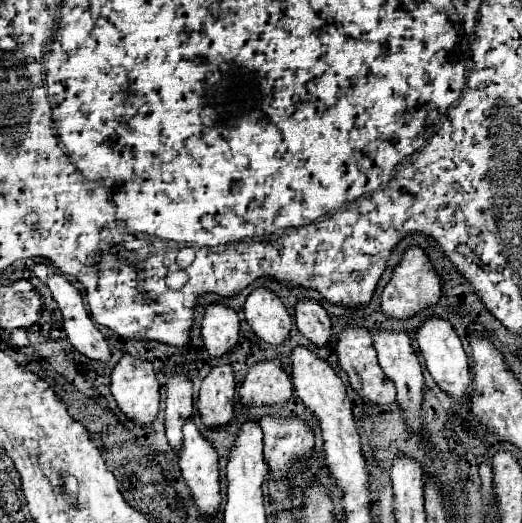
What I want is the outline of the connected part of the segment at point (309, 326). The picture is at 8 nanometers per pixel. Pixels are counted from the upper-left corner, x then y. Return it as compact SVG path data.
M299 301L295 307L295 323L303 337L307 337L315 347L329 347L331 319L317 301Z

